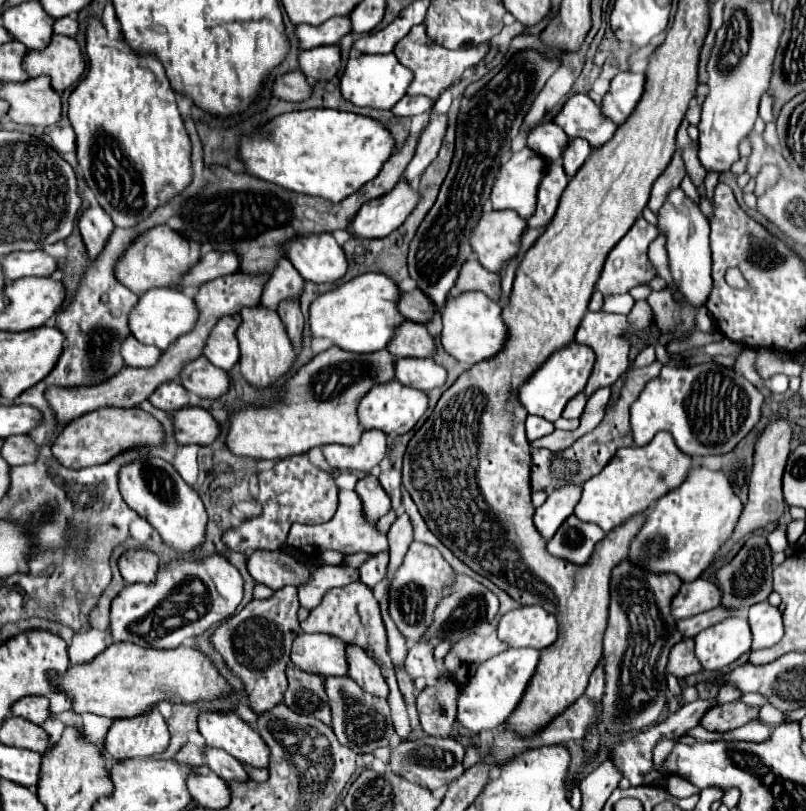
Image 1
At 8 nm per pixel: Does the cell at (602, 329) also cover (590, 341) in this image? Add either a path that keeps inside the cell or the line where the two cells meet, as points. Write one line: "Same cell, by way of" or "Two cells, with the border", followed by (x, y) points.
Same cell, by way of (596, 335)

